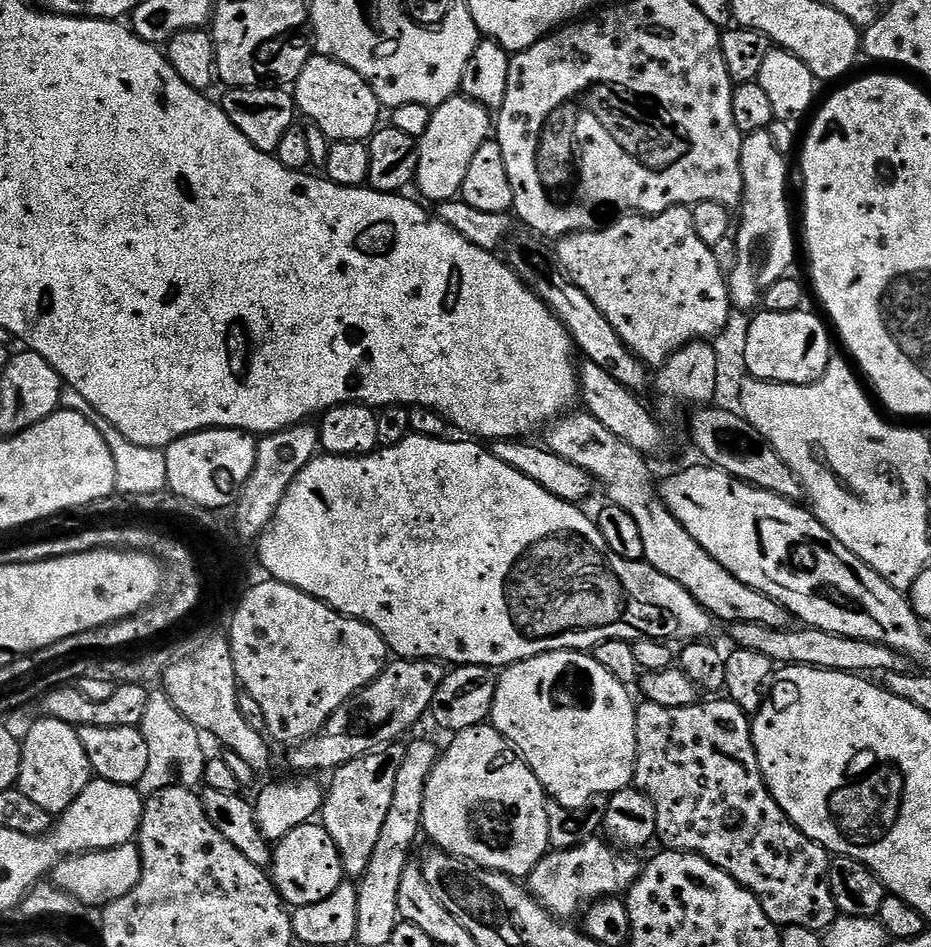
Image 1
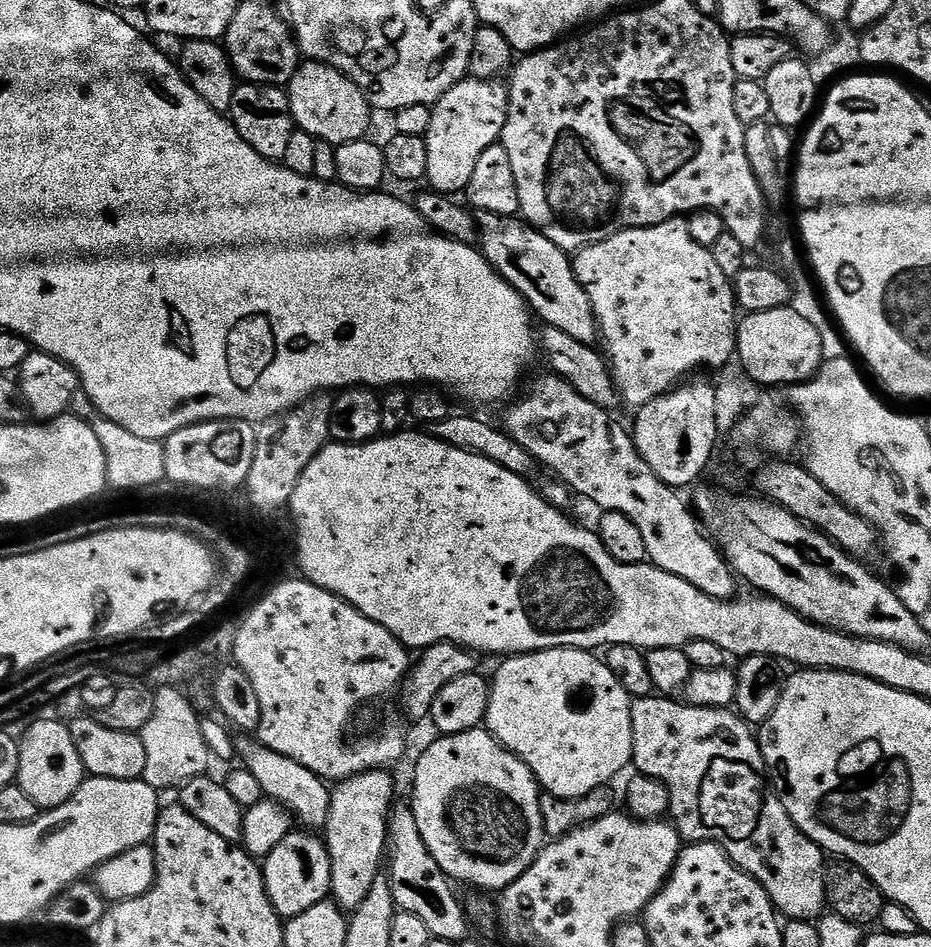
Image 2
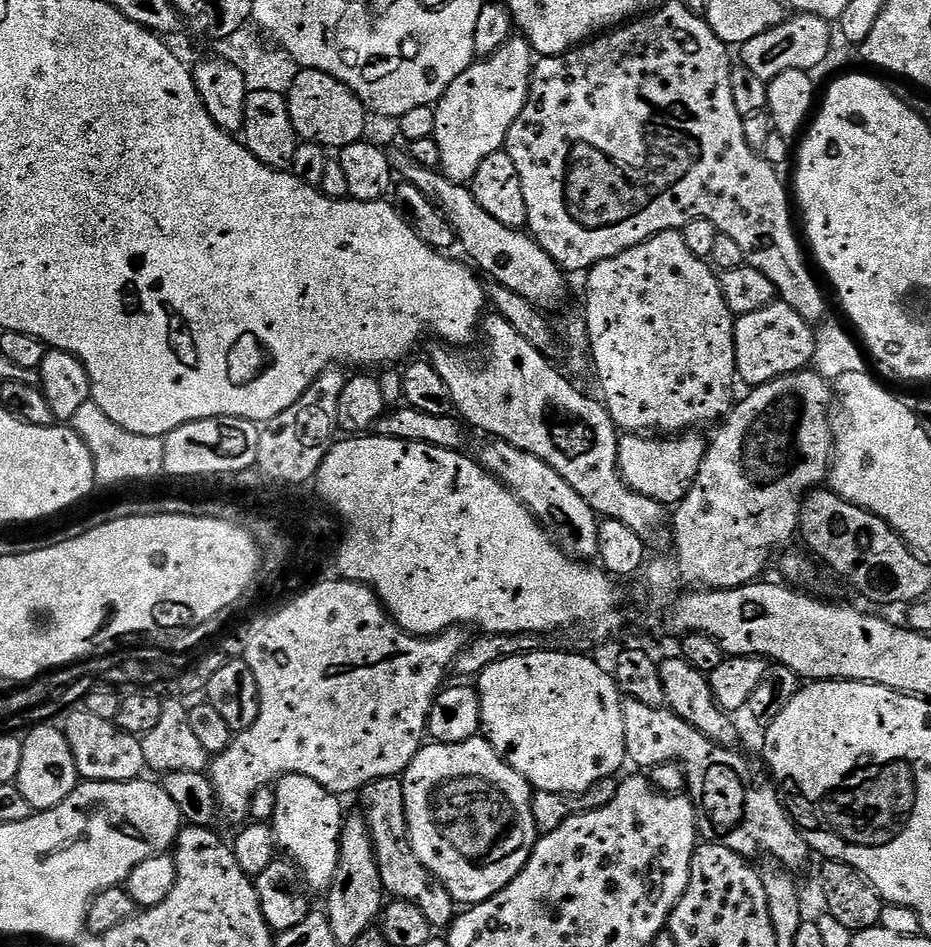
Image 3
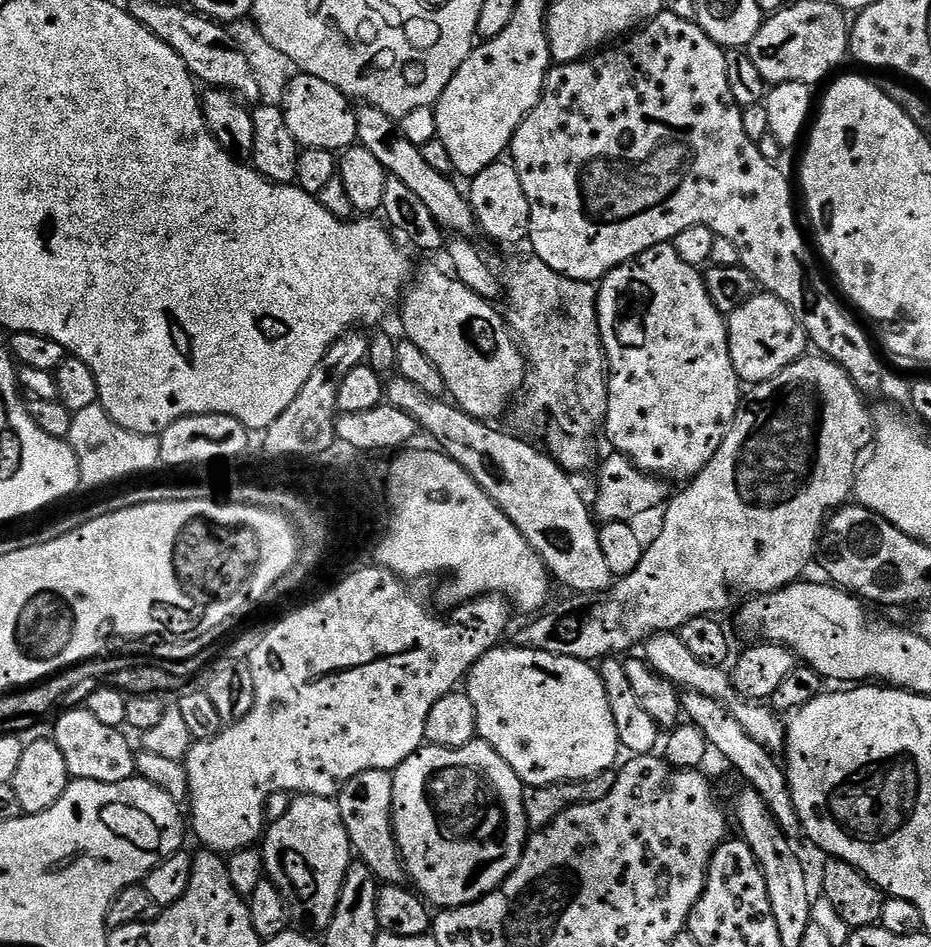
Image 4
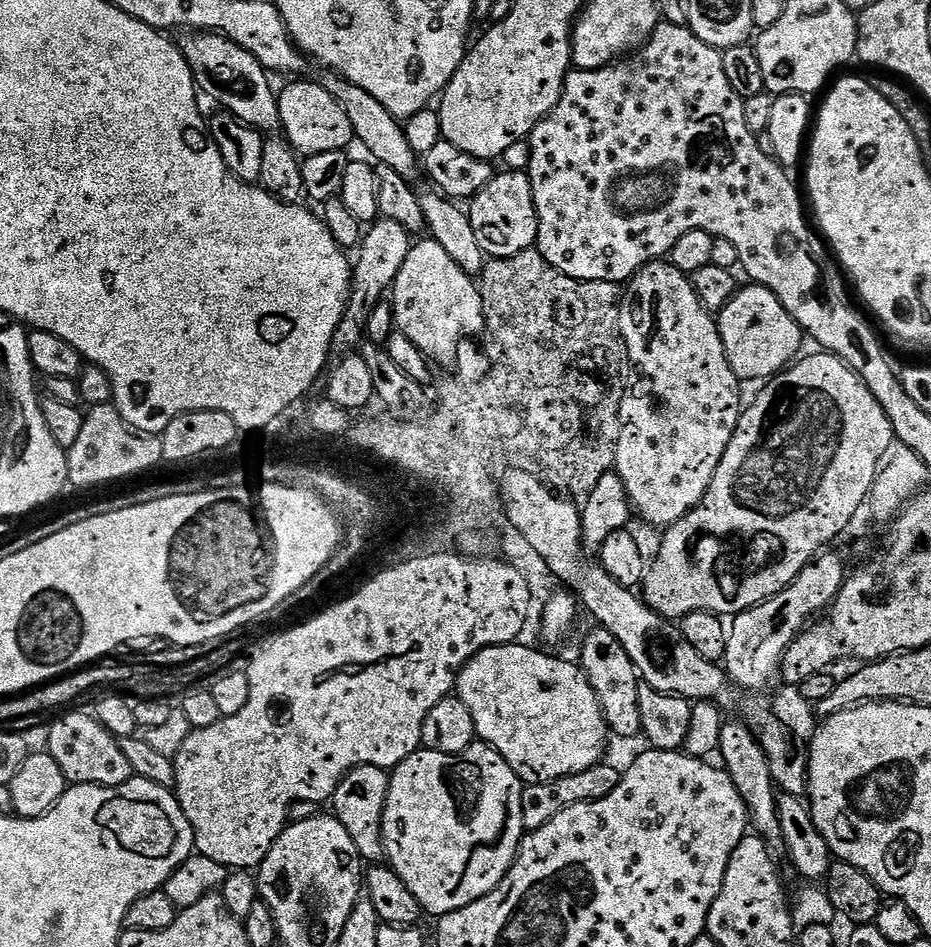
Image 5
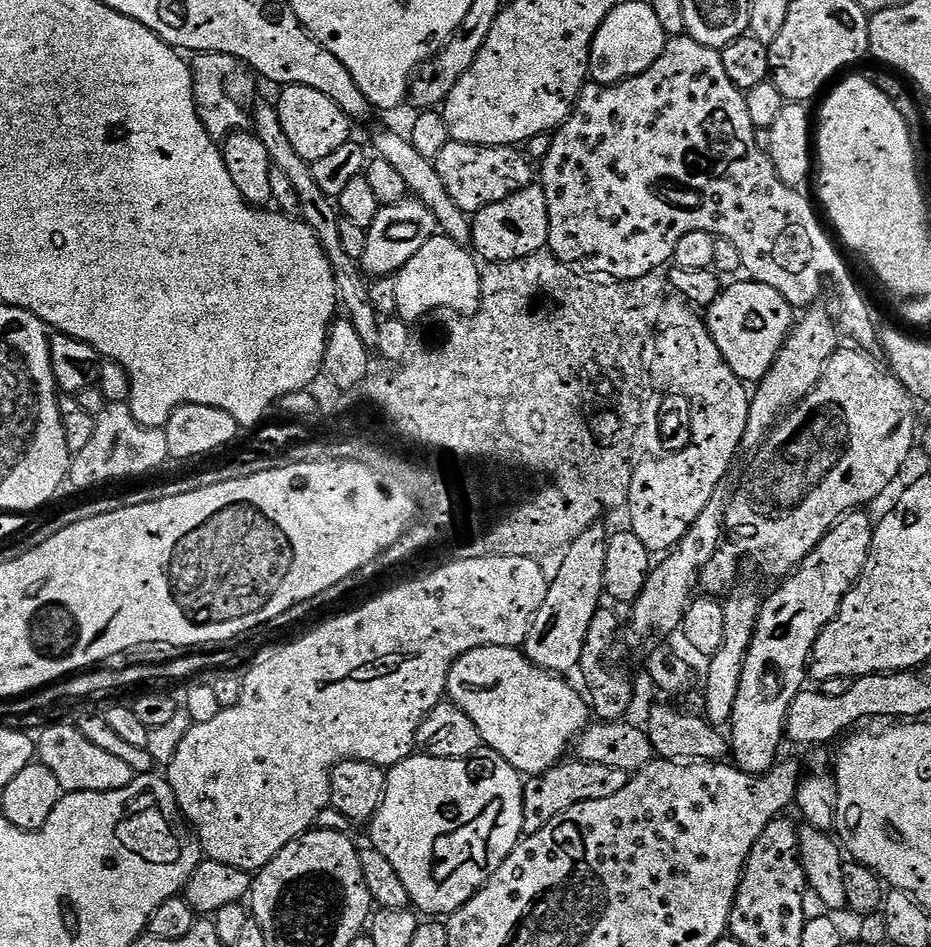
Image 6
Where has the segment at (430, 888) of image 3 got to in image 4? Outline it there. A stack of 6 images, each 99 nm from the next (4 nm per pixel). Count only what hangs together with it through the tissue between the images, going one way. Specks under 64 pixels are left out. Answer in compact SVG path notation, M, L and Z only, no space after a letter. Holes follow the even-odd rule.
M366 770L366 774L358 774L350 778L341 788L338 797L342 822L346 826L346 834L352 843L352 851L358 857L359 863L365 864L375 874L377 881L384 884L404 884L406 873L404 860L400 857L400 847L396 845L396 835L392 825L392 799L394 798L394 782L392 772L386 770Z

